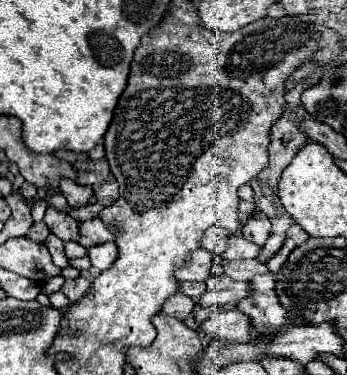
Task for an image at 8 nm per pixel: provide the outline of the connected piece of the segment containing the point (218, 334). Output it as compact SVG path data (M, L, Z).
M230 309L230 311L214 311L208 319L200 325L200 329L210 341L232 341L232 343L246 343L252 337L252 325L244 313Z

